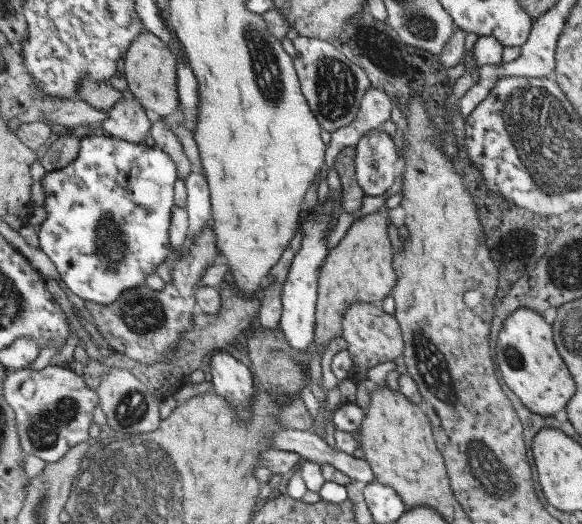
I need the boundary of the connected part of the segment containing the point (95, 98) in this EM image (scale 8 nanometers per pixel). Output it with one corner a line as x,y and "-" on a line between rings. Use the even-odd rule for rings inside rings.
86,77
79,84
79,96
98,110
110,112
124,96
109,81
99,81
94,77

